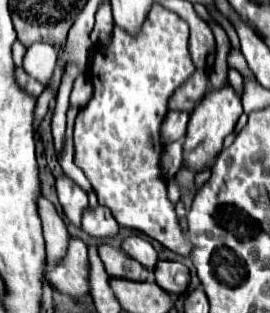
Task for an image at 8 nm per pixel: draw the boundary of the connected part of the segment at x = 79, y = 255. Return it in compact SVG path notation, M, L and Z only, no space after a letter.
M70 235L66 255L50 265L46 261L44 275L54 283L58 291L70 293L72 297L82 297L88 293L88 261L86 261L86 243L80 237Z

